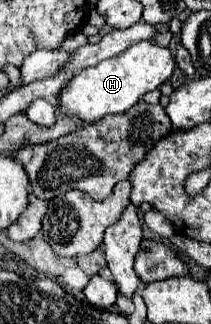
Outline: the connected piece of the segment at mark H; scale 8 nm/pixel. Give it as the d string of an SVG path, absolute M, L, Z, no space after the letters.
M144 39L134 43L124 51L124 55L116 55L98 63L92 69L84 69L70 79L70 83L60 93L60 107L58 111L64 115L74 115L84 123L92 123L102 119L108 113L124 113L132 105L136 105L148 91L158 89L166 83L174 73L176 61L168 47L154 43L154 39Z

